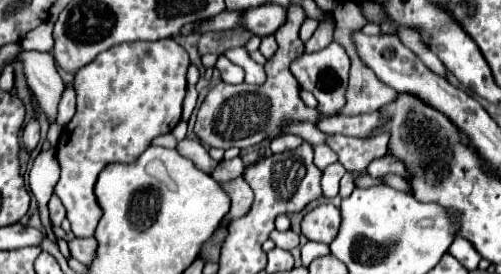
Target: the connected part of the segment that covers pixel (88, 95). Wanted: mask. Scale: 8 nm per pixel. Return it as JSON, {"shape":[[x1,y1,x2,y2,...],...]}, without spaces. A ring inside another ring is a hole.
{"shape":[[175,39,161,41,135,41,121,43,107,53,99,53,89,65,81,67,75,75,77,91,77,113,63,127,59,137,55,157,61,167,59,183,55,185,55,195,67,209,67,219,75,237,93,237,97,223,103,215,95,197,95,181,99,173,111,163,133,163,151,145,151,141,163,133,169,133,181,119,181,103,185,97,185,73,189,67,187,51]]}

